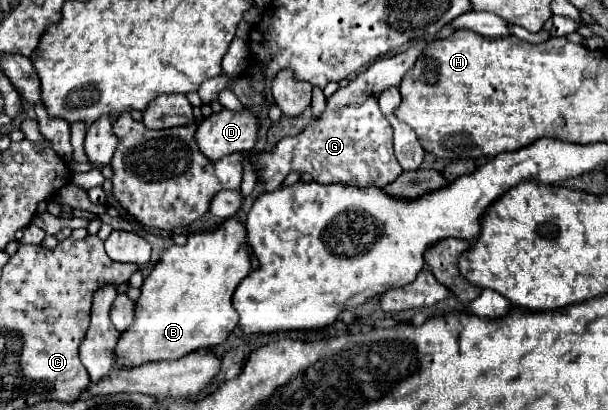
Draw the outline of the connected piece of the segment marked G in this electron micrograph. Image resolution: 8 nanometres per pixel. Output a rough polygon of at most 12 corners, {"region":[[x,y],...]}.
{"region":[[427,45],[375,61],[305,131],[259,157],[265,189],[291,171],[385,187],[403,169],[369,89],[399,85]]}

